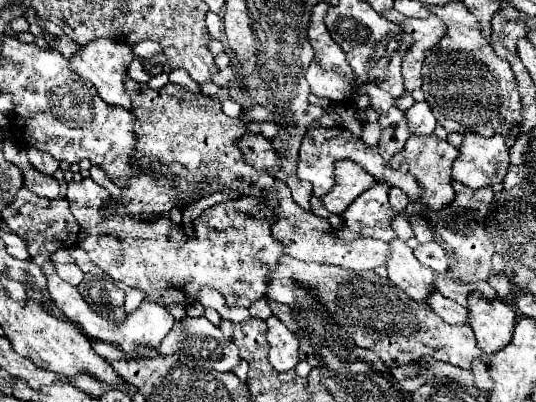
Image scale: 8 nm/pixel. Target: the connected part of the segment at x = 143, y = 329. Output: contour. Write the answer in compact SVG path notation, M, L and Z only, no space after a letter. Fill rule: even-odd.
M45 263L45 275L47 275L47 289L51 293L51 299L55 301L55 305L65 313L65 317L73 323L77 323L83 331L87 331L87 335L91 339L97 339L97 341L105 341L105 343L111 343L111 345L117 345L121 351L125 351L129 357L135 353L135 351L143 351L143 349L157 349L161 345L161 341L165 339L165 335L169 333L169 329L173 327L175 319L173 315L161 307L161 305L155 305L155 303L141 303L141 307L127 315L121 323L111 323L107 321L101 313L97 313L95 309L91 309L85 299L81 297L81 293L65 283L63 279L59 279L59 275L55 273L53 265L51 263Z

